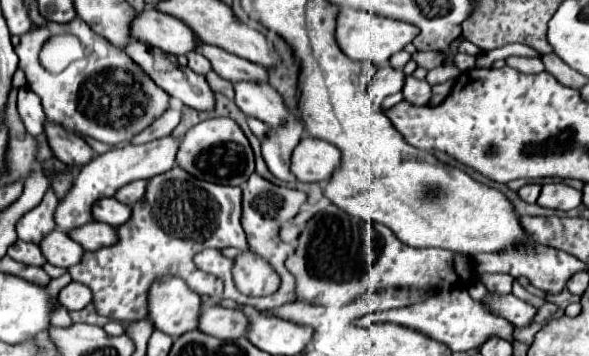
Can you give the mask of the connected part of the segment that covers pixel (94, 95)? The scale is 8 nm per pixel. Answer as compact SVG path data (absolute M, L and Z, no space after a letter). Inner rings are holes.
M74 19L64 25L48 23L46 27L32 29L22 37L16 53L20 57L18 67L24 69L28 87L42 99L46 119L56 121L56 125L62 125L66 131L82 137L92 137L108 145L130 141L168 107L170 95L156 87L142 67L138 67L138 63L134 63L122 49L116 49L104 37L98 37L98 33L94 33L82 19ZM62 33L76 35L86 47L86 65L80 73L50 73L40 63L44 43Z

